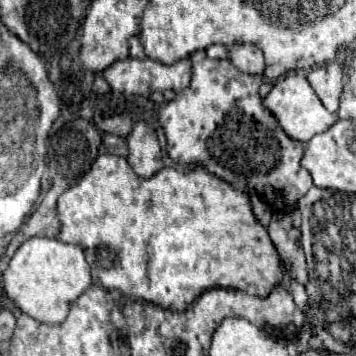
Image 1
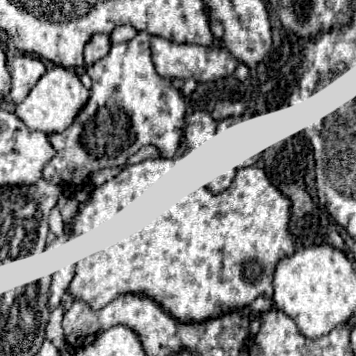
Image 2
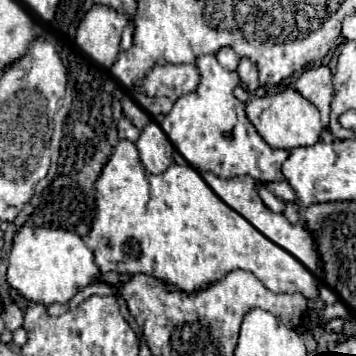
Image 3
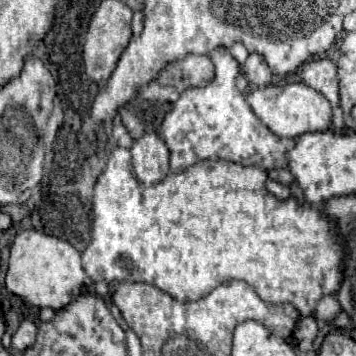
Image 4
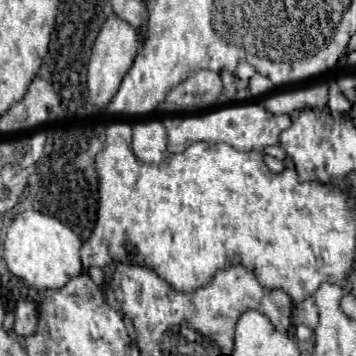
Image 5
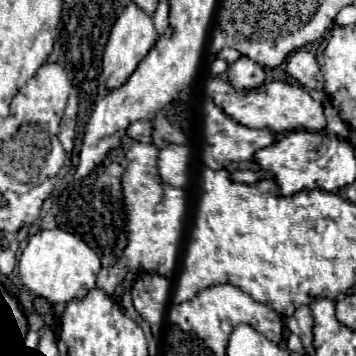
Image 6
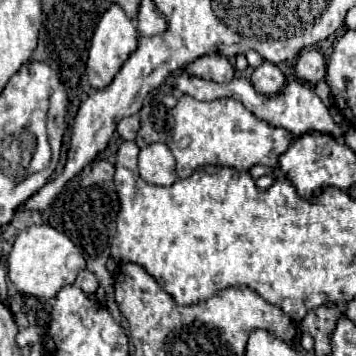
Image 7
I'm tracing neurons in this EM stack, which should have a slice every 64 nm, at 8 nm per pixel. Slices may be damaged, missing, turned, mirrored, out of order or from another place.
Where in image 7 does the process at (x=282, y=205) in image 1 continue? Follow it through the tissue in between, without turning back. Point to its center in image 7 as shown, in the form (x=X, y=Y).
(x=223, y=132)

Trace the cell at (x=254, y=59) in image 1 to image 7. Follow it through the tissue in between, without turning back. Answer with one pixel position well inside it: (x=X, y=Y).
(x=267, y=79)

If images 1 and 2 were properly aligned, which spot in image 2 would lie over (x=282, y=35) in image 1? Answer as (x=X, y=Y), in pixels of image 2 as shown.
(x=67, y=25)

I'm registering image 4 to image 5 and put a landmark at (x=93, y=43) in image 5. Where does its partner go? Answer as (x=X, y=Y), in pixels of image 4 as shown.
(x=90, y=24)

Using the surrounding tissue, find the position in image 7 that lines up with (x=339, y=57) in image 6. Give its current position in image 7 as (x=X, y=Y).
(x=349, y=58)

